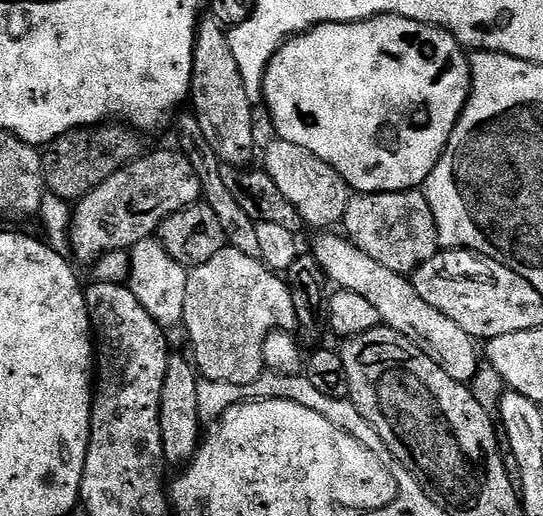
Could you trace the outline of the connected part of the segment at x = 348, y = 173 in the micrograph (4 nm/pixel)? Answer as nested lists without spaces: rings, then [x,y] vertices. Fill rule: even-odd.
[[[372,16],[369,20],[356,20],[350,24],[316,24],[307,32],[298,32],[296,36],[286,40],[285,45],[271,58],[265,71],[263,89],[263,104],[269,107],[269,116],[277,131],[274,133],[282,140],[295,142],[295,146],[303,146],[303,150],[311,150],[315,158],[323,158],[323,162],[331,165],[357,194],[420,189],[445,153],[447,142],[459,122],[468,97],[469,56],[466,49],[445,29],[402,16]]]

